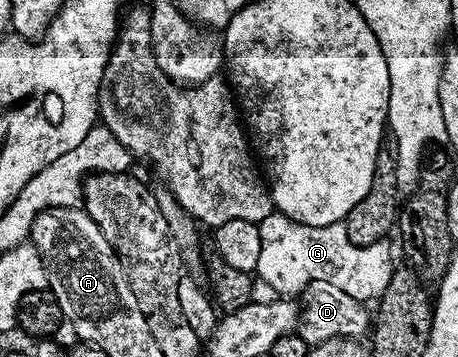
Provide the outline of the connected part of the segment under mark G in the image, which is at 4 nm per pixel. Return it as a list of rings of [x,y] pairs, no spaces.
[[[272,211],[264,221],[258,222],[261,235],[261,259],[258,276],[263,276],[267,285],[276,289],[276,294],[287,295],[287,292],[302,294],[312,281],[328,281],[333,287],[341,287],[345,295],[353,295],[353,299],[364,303],[378,299],[385,287],[389,287],[393,264],[391,265],[391,249],[387,241],[378,241],[372,245],[354,245],[347,234],[346,224],[326,225],[325,227],[309,227],[300,221],[291,221],[283,213]]]

